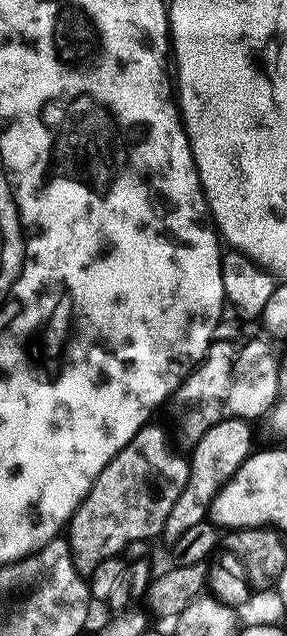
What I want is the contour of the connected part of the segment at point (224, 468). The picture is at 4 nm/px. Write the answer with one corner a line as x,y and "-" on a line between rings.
224,420
218,424
213,423
196,437
192,445
193,456
188,457
187,486
183,486
183,494
175,498
175,506
171,506
171,514
167,514
167,522
160,534
160,539
166,540
166,545
171,546
188,528
207,519
215,494
219,494
219,490
232,478
235,470
239,470
241,463
251,455
254,445
252,446
253,432
249,428
252,427
247,420

